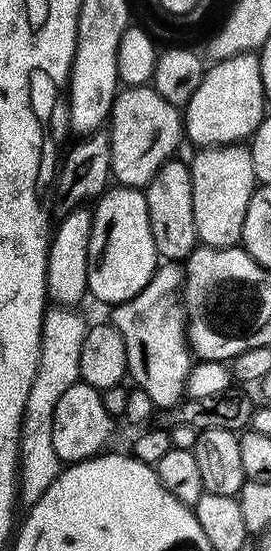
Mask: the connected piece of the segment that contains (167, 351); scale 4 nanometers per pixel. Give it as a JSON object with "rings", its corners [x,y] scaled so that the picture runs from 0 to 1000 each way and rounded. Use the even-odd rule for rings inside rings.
{"rings":[[[646,474],[579,479],[576,497],[494,535],[410,563],[406,586],[450,608],[465,623],[472,684],[506,706],[554,717],[579,744],[631,744],[683,719],[694,677],[716,661],[683,604],[686,570],[668,544],[668,523],[683,514],[683,483]]]}

